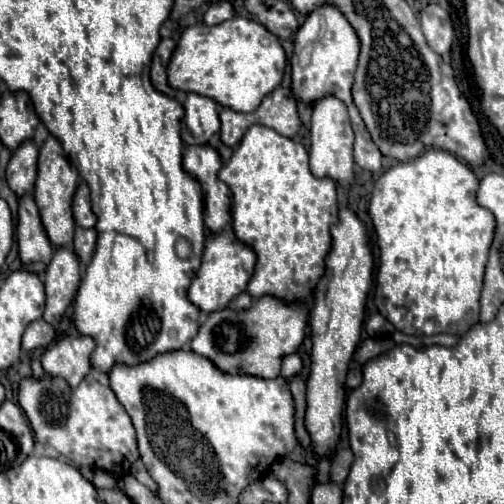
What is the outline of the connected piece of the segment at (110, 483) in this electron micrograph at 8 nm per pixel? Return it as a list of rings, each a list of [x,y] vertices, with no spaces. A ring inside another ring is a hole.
[[[97,470],[93,476],[93,484],[97,488],[115,488],[115,478],[105,470]]]

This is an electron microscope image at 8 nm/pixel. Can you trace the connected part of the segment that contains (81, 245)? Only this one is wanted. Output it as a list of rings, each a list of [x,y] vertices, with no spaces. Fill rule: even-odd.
[[[75,228],[75,254],[79,258],[81,268],[85,268],[87,262],[91,260],[91,254],[95,248],[95,238],[97,238],[97,232],[93,228],[89,228],[89,230]]]

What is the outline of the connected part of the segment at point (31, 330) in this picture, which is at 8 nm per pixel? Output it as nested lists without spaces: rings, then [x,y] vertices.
[[[35,320],[33,324],[27,326],[25,334],[23,334],[23,340],[21,340],[21,350],[31,354],[37,346],[49,346],[51,340],[55,336],[55,330],[53,326],[45,324],[45,320]]]

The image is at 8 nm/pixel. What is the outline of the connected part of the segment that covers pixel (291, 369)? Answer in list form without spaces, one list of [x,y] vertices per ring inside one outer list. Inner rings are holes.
[[[289,354],[289,356],[285,356],[281,376],[289,380],[291,376],[297,376],[297,374],[299,374],[299,370],[301,370],[301,358],[299,358],[297,354]]]

